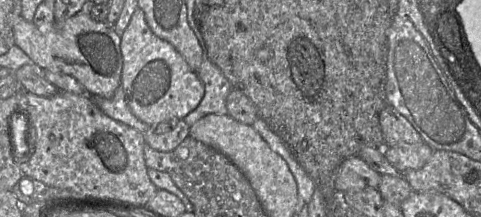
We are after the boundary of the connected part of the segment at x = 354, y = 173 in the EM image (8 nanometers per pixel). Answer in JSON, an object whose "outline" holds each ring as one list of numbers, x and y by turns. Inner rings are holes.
{"outline":[[358,156,350,157,345,159,337,169,335,188,338,192,360,190,367,187,378,190,381,176]]}

